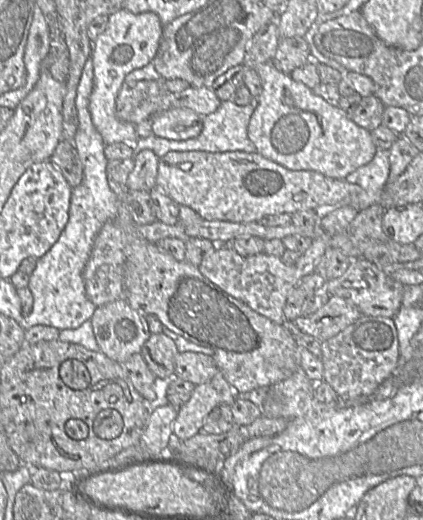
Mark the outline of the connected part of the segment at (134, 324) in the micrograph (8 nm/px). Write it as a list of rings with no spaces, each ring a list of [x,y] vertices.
[[[125,299],[97,307],[90,322],[101,352],[119,364],[124,363],[131,355],[140,353],[151,336],[143,316],[135,312]]]

